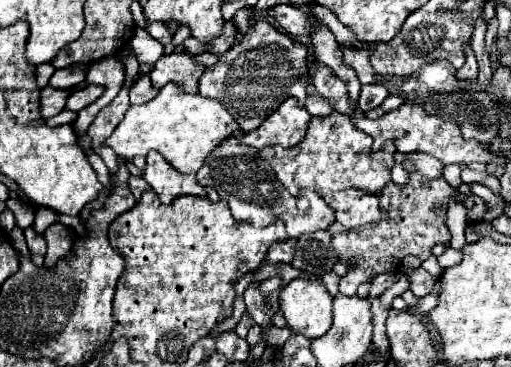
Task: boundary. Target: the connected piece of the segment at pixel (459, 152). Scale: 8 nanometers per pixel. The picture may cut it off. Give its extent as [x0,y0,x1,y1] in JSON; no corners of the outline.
[353,104,489,164]

